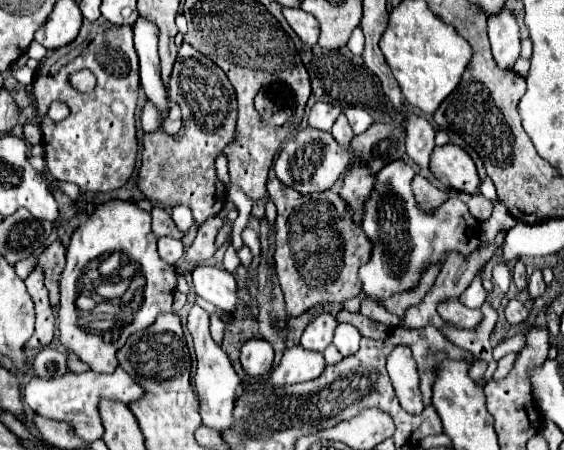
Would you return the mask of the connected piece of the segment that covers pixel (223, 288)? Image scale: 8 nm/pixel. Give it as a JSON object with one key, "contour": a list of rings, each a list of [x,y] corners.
{"contour":[[[195,266],[193,270],[195,294],[223,310],[227,316],[235,316],[239,298],[235,278],[217,266]]]}

